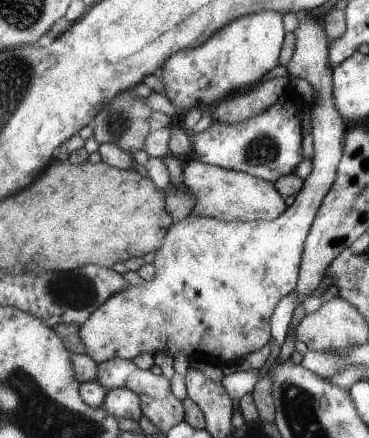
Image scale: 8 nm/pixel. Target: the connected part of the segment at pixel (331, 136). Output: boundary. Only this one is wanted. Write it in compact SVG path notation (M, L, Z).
M317 16L302 18L301 24L300 18L298 19L299 26L294 32L296 36L295 53L286 67L292 78L304 78L313 87L309 132L314 144L314 153L310 158L312 162L312 173L304 179L303 187L297 196L290 199L290 203L288 204L288 208L285 209L285 212L281 214L280 217L274 218L272 221L238 221L233 219L232 221L225 222L211 217L197 217L196 219L191 219L190 216L188 216L186 219L170 226L164 236L162 247L159 250L156 250L155 260L152 263L156 268L157 274L155 278L149 282L145 280L142 286L127 285L125 289L115 293L107 302L104 302L99 309L92 312L92 316L81 325L80 335L86 348L85 354L91 355L91 358L94 358L98 363L108 361L115 357L125 360L133 360L143 353L155 354L169 351L175 356L176 352L183 351L189 355L191 361L199 359L201 361L212 362L217 366L225 366L228 362L239 361L244 356L247 356L247 354L251 354L252 352L263 348L263 346L271 340L271 336L269 336L269 318L271 318L271 314L273 314L273 310L275 310L279 300L295 289L297 281L300 280L300 266L303 264L304 244L308 238L308 234L311 232L312 225L315 224L316 214L323 204L325 195L329 192L329 189L335 182L337 167L343 154L344 134L348 128L348 123L344 119L342 112L337 108L334 94L332 93L332 66L328 57L329 42L324 27Z

